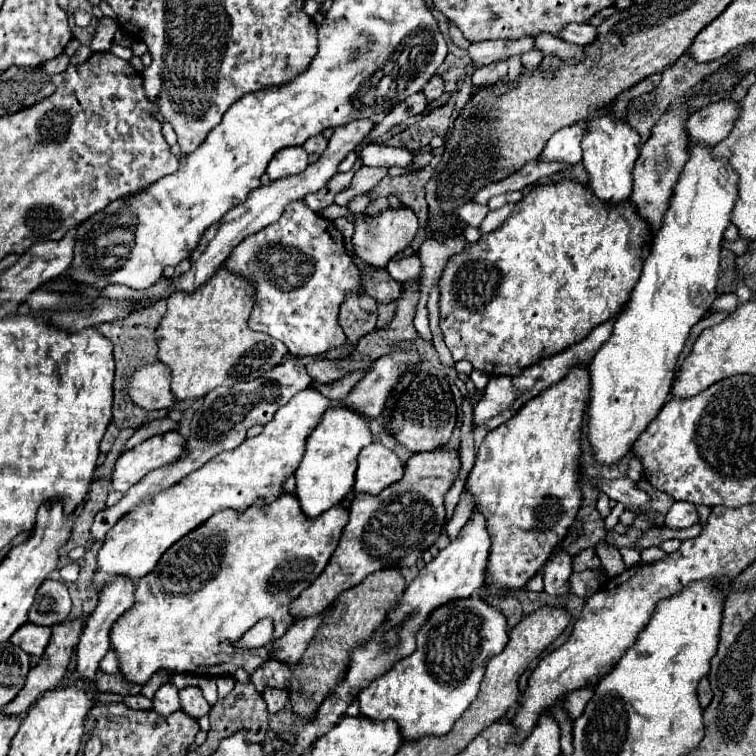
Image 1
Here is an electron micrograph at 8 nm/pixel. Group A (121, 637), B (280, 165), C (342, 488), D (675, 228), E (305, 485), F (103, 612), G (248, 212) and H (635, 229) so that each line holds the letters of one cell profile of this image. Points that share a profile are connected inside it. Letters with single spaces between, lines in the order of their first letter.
A
B
C E
D
F
G
H

